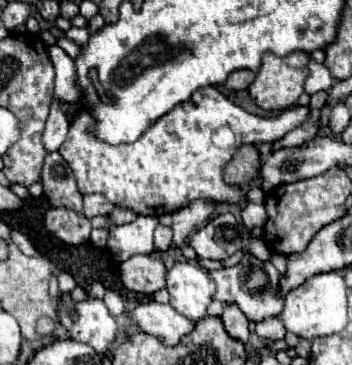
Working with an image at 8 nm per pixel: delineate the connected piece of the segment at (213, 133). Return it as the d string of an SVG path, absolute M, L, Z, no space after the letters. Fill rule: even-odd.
M206 86L196 90L188 102L154 122L150 130L132 144L108 146L98 142L88 134L94 120L88 112L80 112L70 122L68 136L58 152L70 164L82 194L102 194L112 204L130 208L136 214L170 214L196 198L208 198L220 204L238 202L244 206L246 192L224 184L222 168L242 144L276 142L286 132L300 126L306 116L308 108L294 106L280 116L260 118L232 104L216 88Z

